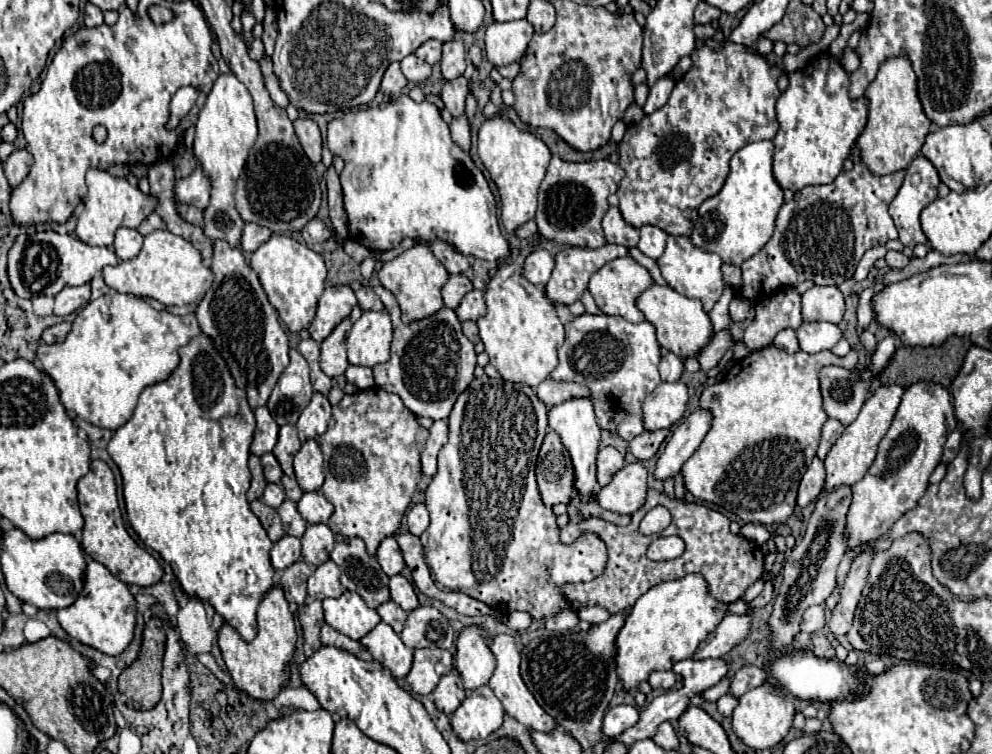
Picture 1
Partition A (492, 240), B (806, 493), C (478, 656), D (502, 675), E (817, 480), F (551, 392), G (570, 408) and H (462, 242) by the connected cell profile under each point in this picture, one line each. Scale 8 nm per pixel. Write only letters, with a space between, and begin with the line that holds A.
A H
B E
C
D
F
G

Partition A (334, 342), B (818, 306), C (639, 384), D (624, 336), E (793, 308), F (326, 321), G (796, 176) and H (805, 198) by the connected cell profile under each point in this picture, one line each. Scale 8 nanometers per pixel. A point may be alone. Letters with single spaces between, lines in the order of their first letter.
A
B
C D
E
F
G
H

